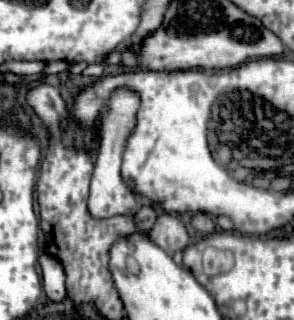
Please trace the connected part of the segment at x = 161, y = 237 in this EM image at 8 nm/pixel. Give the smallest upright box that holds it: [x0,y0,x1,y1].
[146,213,190,257]

